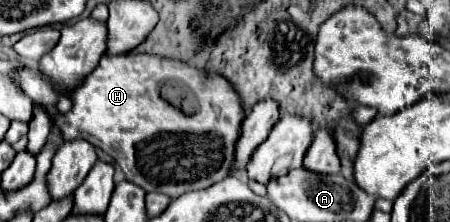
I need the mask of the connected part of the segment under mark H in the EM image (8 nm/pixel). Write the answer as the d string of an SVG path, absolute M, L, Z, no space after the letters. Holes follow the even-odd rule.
M121 54L121 56L103 56L101 62L99 62L99 66L97 66L97 68L95 68L87 78L85 78L85 82L83 82L83 84L81 84L81 86L71 94L73 108L71 108L67 114L63 114L61 118L57 116L57 110L55 110L55 106L53 106L55 100L57 100L57 94L53 92L51 84L45 82L43 76L33 74L31 68L27 66L25 70L21 68L21 70L17 72L17 82L19 82L21 90L23 90L23 92L33 100L33 102L37 102L39 106L43 106L43 108L51 114L53 124L57 124L57 126L61 128L65 140L85 138L85 140L89 140L93 146L99 146L103 152L107 152L109 156L115 158L115 162L121 166L121 170L123 170L123 174L125 174L125 178L127 178L129 182L135 182L137 186L145 188L147 192L163 192L163 194L169 194L171 198L177 198L177 196L181 196L181 194L185 194L185 192L191 192L191 190L209 188L209 186L213 186L215 182L221 182L223 178L227 178L227 176L233 172L235 142L237 142L237 138L239 138L239 134L241 134L241 122L243 122L243 118L245 118L245 110L243 110L243 106L241 106L241 94L237 94L237 92L233 90L233 84L231 84L225 76L221 76L221 74L217 74L217 72L199 72L197 68L189 66L189 64L183 62L183 60L177 60L177 58L165 58L165 56L157 56L157 54ZM165 78L187 78L187 84L189 84L191 92L195 94L195 112L193 112L193 114L185 114L181 108L171 106L169 102L165 102L165 100L159 96L159 94L161 94L161 86L165 84Z

